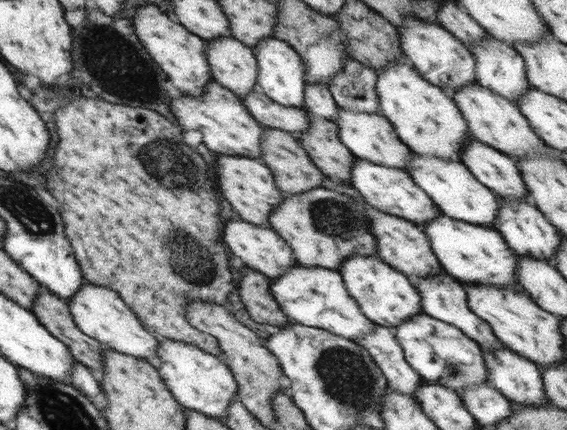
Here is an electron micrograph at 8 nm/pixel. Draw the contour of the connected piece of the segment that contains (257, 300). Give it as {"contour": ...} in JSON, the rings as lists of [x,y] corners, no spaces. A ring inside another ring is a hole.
{"contour":[[[242,265],[239,269],[241,274],[238,286],[240,300],[244,303],[251,319],[260,324],[284,328],[292,324],[282,313],[280,305],[270,293],[270,279],[253,268]]]}

